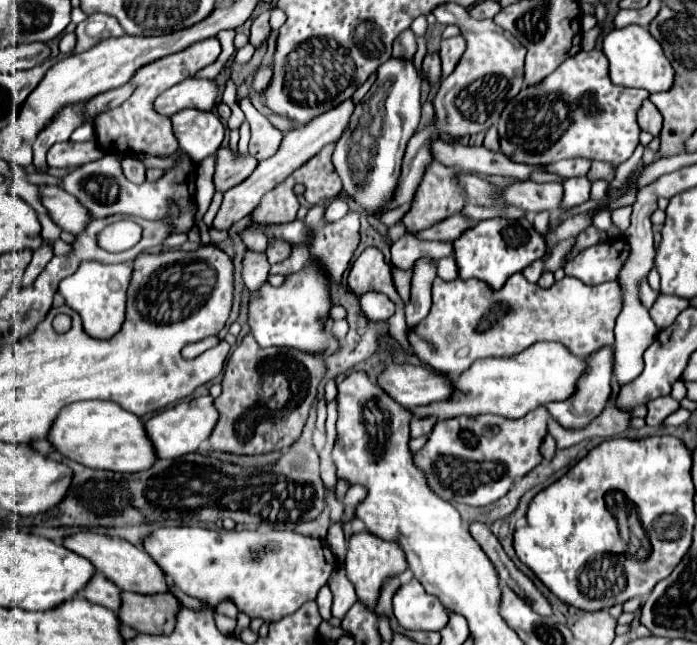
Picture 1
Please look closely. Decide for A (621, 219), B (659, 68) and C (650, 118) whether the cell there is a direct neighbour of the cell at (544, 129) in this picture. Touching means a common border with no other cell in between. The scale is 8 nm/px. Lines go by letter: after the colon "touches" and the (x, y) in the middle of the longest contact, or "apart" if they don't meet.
A: apart
B: touches (617, 84)
C: touches (636, 113)

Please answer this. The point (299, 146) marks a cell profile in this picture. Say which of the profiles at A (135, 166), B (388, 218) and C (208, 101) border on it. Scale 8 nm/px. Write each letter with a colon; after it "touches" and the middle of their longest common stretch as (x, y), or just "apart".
A: apart
B: apart
C: apart

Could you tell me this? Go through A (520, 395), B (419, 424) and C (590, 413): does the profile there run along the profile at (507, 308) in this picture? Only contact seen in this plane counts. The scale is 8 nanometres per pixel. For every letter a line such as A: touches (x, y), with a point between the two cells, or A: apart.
A: touches (521, 352)
B: apart
C: touches (599, 350)

